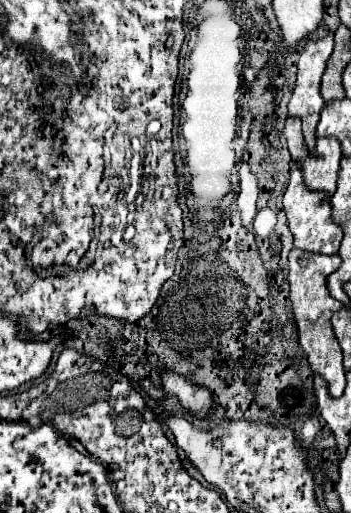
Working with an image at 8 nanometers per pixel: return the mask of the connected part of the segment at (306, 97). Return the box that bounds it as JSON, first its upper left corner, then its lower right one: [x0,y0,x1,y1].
[288,34,334,150]

